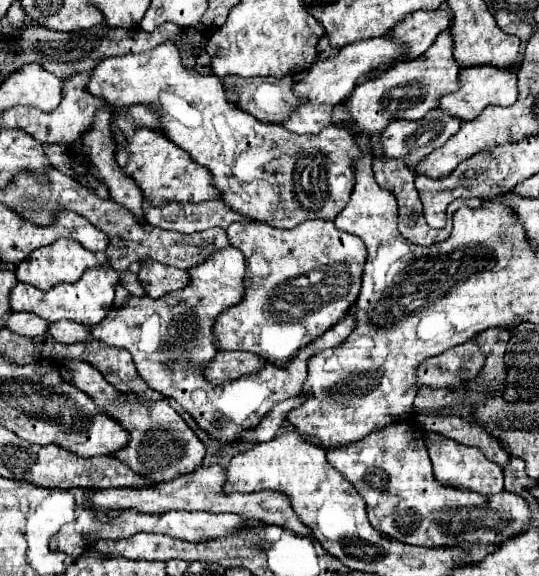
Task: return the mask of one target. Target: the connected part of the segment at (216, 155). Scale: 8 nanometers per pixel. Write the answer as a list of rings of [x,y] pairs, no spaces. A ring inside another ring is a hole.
[[[170,40],[144,54],[104,58],[104,62],[92,70],[88,92],[104,98],[112,108],[126,108],[132,104],[148,106],[158,116],[158,124],[164,134],[212,172],[212,184],[222,194],[220,200],[230,210],[246,218],[274,228],[290,228],[304,220],[334,220],[348,204],[354,186],[354,172],[350,164],[360,154],[352,134],[334,124],[326,126],[318,134],[292,134],[280,124],[258,122],[250,114],[244,114],[224,102],[224,88],[218,78],[212,74],[202,76],[196,70],[184,70],[184,66],[180,66],[180,52]]]

